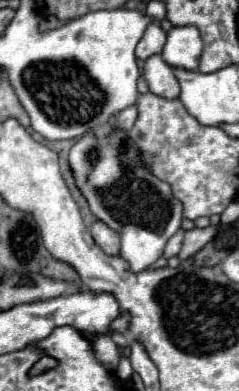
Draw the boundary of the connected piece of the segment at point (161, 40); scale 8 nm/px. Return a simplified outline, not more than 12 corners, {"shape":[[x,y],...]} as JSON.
{"shape":[[154,23],[136,45],[136,59],[160,53],[166,33]]}

